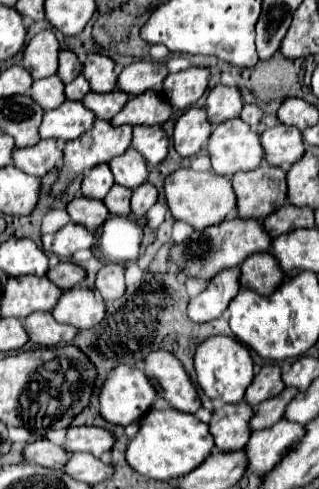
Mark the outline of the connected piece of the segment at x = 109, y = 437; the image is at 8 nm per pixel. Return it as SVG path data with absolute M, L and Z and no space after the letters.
M68 427L64 449L68 453L92 453L104 459L112 449L114 435L102 427Z

